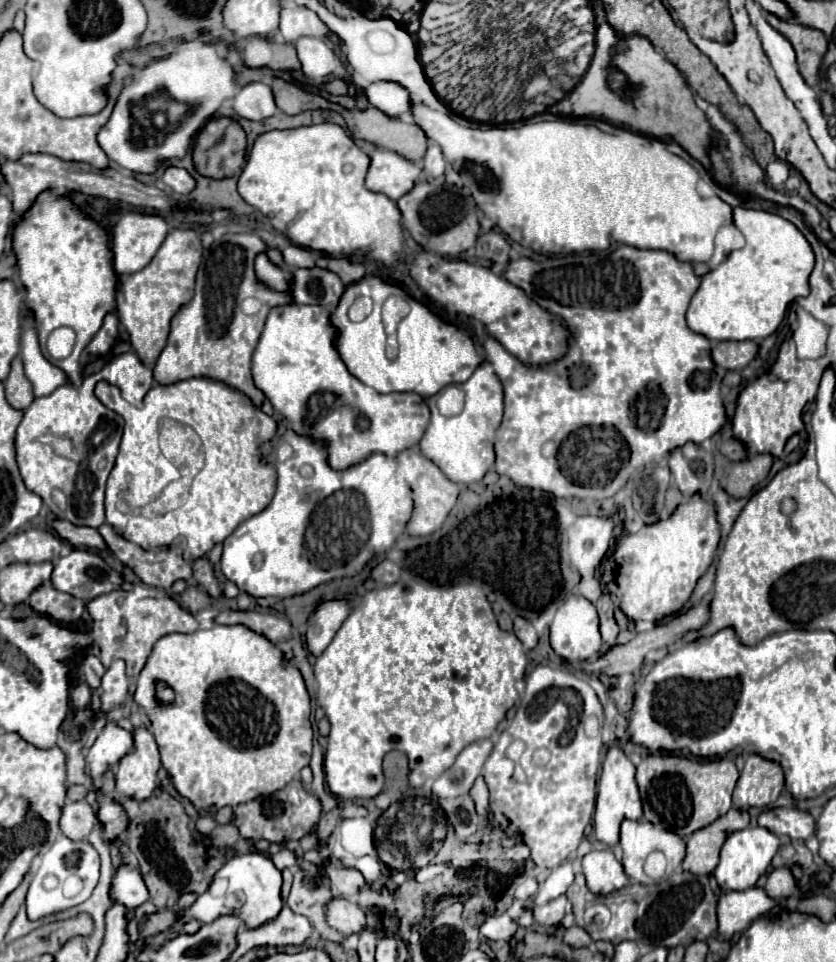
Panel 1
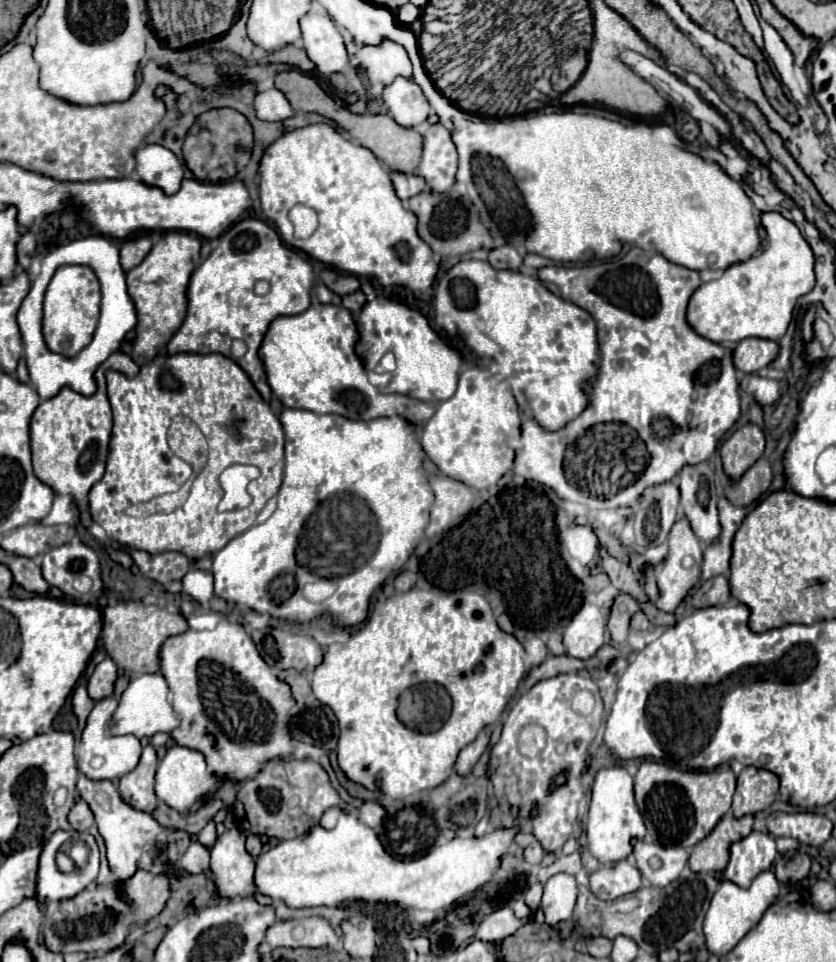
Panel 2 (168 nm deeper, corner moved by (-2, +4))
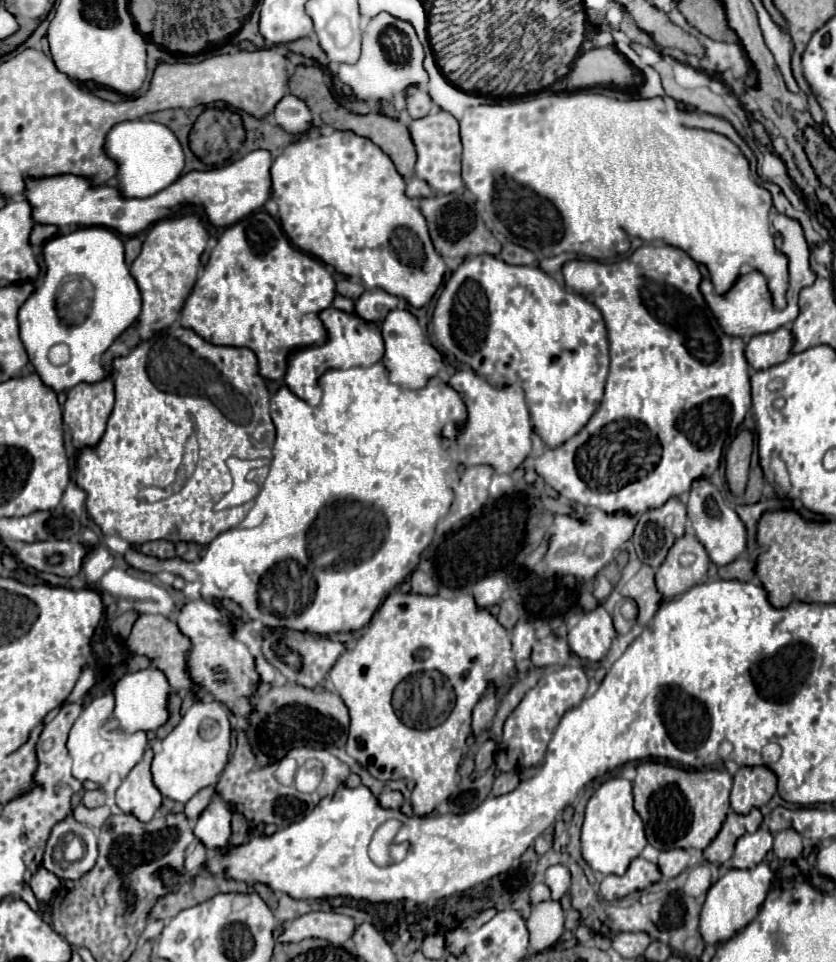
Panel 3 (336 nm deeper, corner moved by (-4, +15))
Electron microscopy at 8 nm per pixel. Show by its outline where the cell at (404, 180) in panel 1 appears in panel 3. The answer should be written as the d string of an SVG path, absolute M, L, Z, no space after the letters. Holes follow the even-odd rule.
M415 177L415 179L411 179L407 183L407 195L411 199L423 199L423 197L433 197L433 191L431 191L431 187L425 181Z

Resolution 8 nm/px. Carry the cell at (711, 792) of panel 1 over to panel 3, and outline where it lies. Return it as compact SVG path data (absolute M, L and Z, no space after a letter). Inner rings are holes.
M639 763L633 781L635 811L645 823L647 843L659 851L697 849L703 851L719 833L729 811L731 775L715 769L677 769L665 763Z

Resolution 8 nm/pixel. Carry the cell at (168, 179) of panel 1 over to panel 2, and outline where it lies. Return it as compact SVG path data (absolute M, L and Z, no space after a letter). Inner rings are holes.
M149 144L139 148L135 152L135 158L137 174L143 182L163 188L165 194L175 194L177 188L181 188L183 164L171 150L159 144Z

